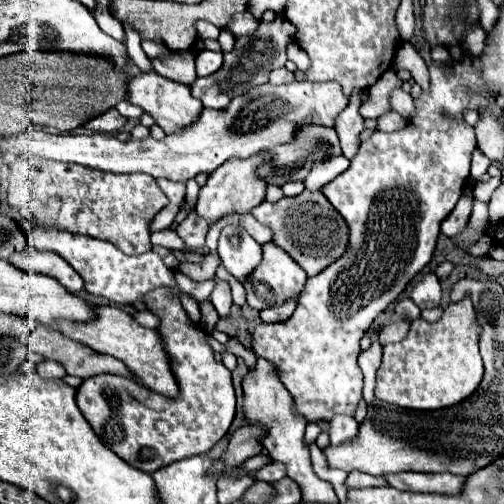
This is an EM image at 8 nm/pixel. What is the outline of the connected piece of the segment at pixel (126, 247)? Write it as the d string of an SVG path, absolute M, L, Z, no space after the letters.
M19 156L11 164L7 198L19 214L31 216L39 226L103 238L123 254L143 254L153 248L149 224L153 216L169 204L149 174L107 174L69 162L27 160L27 156Z

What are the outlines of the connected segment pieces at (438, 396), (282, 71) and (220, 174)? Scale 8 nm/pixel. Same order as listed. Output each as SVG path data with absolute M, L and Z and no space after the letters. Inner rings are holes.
M471 298L449 304L437 322L417 318L405 340L383 346L383 362L377 370L375 396L389 404L413 410L439 410L455 406L471 396L483 380L483 360L479 354L479 324Z
M279 68L279 70L271 70L271 76L269 76L269 82L271 84L285 84L285 82L291 82L295 76L287 70L287 68Z
M251 156L247 160L227 160L227 164L221 164L221 168L209 174L207 184L201 188L195 212L203 216L203 220L207 220L209 224L215 224L223 216L229 216L235 212L237 214L251 212L255 206L259 206L265 200L267 184L255 176L255 170L259 164L263 164L263 156Z

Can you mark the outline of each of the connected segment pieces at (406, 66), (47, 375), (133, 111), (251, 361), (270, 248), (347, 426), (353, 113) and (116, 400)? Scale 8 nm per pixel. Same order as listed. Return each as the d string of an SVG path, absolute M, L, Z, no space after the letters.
M403 42L401 48L397 50L397 56L393 60L393 70L409 70L413 80L423 88L427 90L429 88L429 72L427 72L427 64L425 60L417 54L417 50L409 44L409 42Z
M43 360L39 366L37 366L37 374L45 380L53 380L53 378L65 378L65 368L53 360Z
M119 102L117 106L115 106L117 110L119 110L119 114L121 116L125 116L125 118L139 118L143 112L141 112L141 108L139 106L133 106L133 104L129 104L129 102Z
M233 338L229 340L229 352L233 352L236 357L241 357L249 369L254 368L257 360L255 353L252 350L243 348L243 346L241 346L237 340L233 340Z
M269 242L263 244L263 260L255 268L255 272L251 272L251 276L243 286L247 290L247 304L255 310L263 310L271 306L281 306L287 298L297 296L303 290L305 282L307 282L307 274L303 272L303 268L299 268L299 264L295 264L295 260L283 248Z
M335 416L333 422L329 422L329 436L331 436L331 444L339 445L337 440L347 440L353 438L357 434L359 424L355 422L353 416Z
M354 90L350 102L335 119L335 130L338 134L343 155L351 160L358 152L359 135L364 130L364 119L359 114L361 96L366 90Z
M167 288L153 290L145 300L147 308L161 318L159 332L165 338L167 354L171 346L173 370L177 372L181 394L177 398L167 398L141 388L129 378L95 376L87 378L77 388L75 400L105 446L127 464L151 474L171 462L209 452L227 434L233 422L235 392L231 372L215 360L205 332L187 318L181 302L171 298Z

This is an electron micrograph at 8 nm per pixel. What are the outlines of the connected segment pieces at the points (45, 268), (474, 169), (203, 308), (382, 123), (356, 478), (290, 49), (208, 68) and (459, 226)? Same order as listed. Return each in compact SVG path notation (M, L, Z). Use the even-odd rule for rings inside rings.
M27 246L23 252L17 252L15 256L11 256L9 262L31 274L53 276L71 293L77 293L83 288L83 278L55 252L39 252Z
M475 150L475 152L473 152L473 162L471 162L471 178L473 178L475 182L479 182L481 174L487 172L489 164L491 164L491 160L489 160L481 150Z
M209 300L200 303L200 313L201 325L204 329L214 327L219 320L219 315Z
M393 110L377 118L377 130L383 130L383 132L393 132L397 128L403 128L405 124L407 124L407 120Z
M359 471L350 472L345 484L348 488L389 487L383 476L371 476Z
M291 42L291 44L287 46L287 58L289 58L291 62L295 62L301 72L305 72L305 70L309 68L309 58L307 58L307 54L305 54L295 42Z
M201 50L197 54L197 76L209 76L217 72L223 64L223 54L221 52L211 52L211 50Z
M463 196L457 202L457 206L453 208L453 212L441 222L441 232L445 236L449 236L449 238L457 236L467 226L467 220L469 220L469 214L471 214L471 206L473 206L473 200Z

